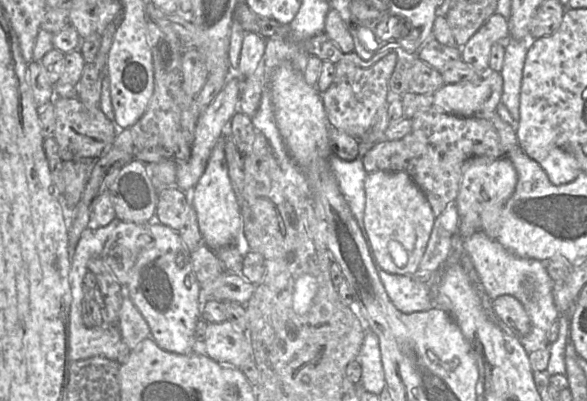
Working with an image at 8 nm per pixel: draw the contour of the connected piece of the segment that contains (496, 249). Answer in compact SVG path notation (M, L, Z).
M476 231L463 240L464 250L488 297L493 300L501 295L512 295L522 303L526 310L530 318L531 329L527 335L519 337L526 352L530 354L539 349L549 348L548 333L560 314L555 307L552 295L554 281L549 276L543 262L515 255L482 231Z

